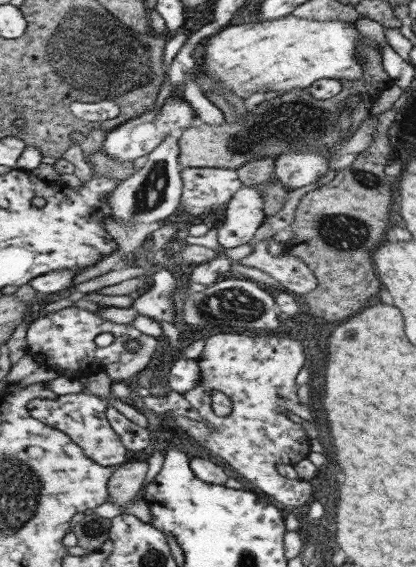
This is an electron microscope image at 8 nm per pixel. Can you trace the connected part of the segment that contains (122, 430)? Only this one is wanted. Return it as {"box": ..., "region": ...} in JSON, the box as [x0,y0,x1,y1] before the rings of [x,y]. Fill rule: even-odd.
{"box":[107,407,152,452],"region":[[[116,407],[108,408],[107,412],[112,425],[121,435],[128,449],[132,449],[133,452],[144,451],[146,447],[152,445],[152,435],[150,435],[148,428],[130,421],[126,414],[122,413],[120,409],[116,409]]]}

